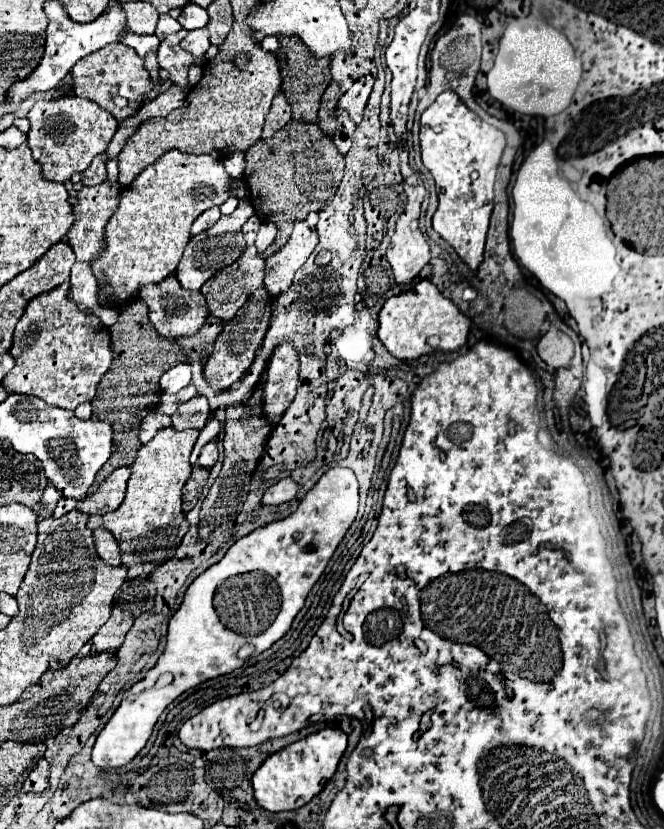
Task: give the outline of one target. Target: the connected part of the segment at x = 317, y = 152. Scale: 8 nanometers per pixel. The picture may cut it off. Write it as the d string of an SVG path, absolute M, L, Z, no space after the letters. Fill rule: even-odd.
M290 120L282 130L278 130L268 140L258 140L246 150L246 170L244 184L248 186L248 200L262 222L272 222L278 228L276 240L260 254L260 258L272 256L280 250L296 220L306 220L310 212L324 210L342 180L344 156L336 150L330 136L326 136L318 124L306 124L300 120Z

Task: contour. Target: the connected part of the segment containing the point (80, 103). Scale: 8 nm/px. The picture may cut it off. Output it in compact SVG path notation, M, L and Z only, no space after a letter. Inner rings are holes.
M64 96L56 102L36 102L28 112L32 124L28 132L28 146L32 156L42 166L42 176L52 182L68 182L72 174L84 172L90 162L106 150L114 132L116 120L110 112L98 108L88 98Z

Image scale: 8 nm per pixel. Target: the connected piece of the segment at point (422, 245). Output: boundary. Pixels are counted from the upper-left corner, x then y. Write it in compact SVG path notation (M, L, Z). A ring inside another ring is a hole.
M402 148L402 152L400 152L400 170L402 170L402 176L404 176L402 184L404 184L404 192L408 196L408 202L406 202L404 214L400 214L400 218L396 222L396 232L394 232L392 240L390 240L390 248L386 252L386 258L388 258L390 266L392 266L396 282L398 284L408 284L428 264L428 260L430 260L430 248L428 248L428 242L426 242L426 238L422 236L422 232L418 228L420 204L422 204L422 198L424 198L424 184L420 182L418 174L408 166L408 150L406 148Z

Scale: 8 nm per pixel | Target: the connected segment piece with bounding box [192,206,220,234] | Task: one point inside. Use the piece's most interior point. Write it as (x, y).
(206, 219)

